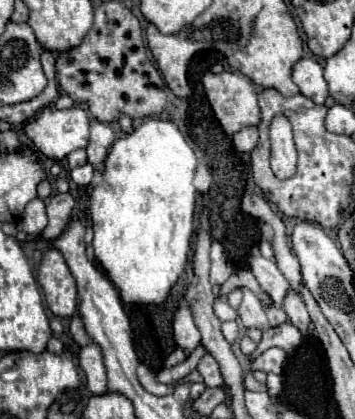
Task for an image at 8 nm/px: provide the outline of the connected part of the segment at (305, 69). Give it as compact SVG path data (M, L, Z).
M302 57L294 63L292 81L300 87L300 93L310 97L314 103L322 105L328 97L328 83L322 75L322 67L316 59Z

